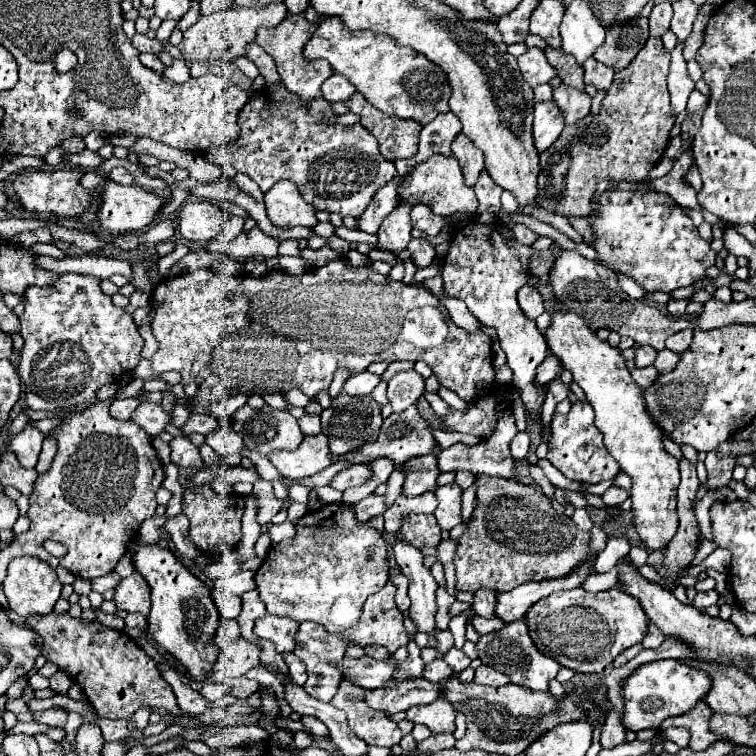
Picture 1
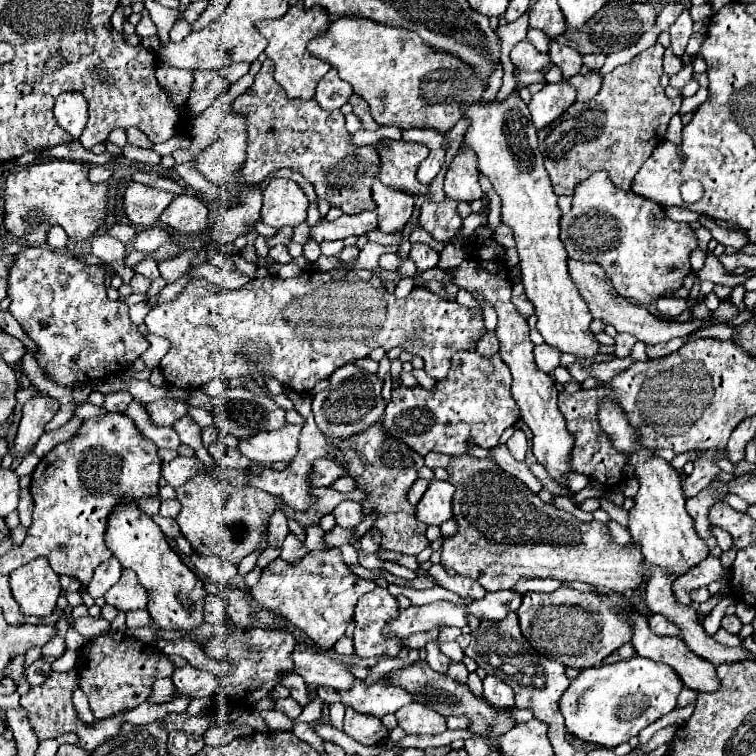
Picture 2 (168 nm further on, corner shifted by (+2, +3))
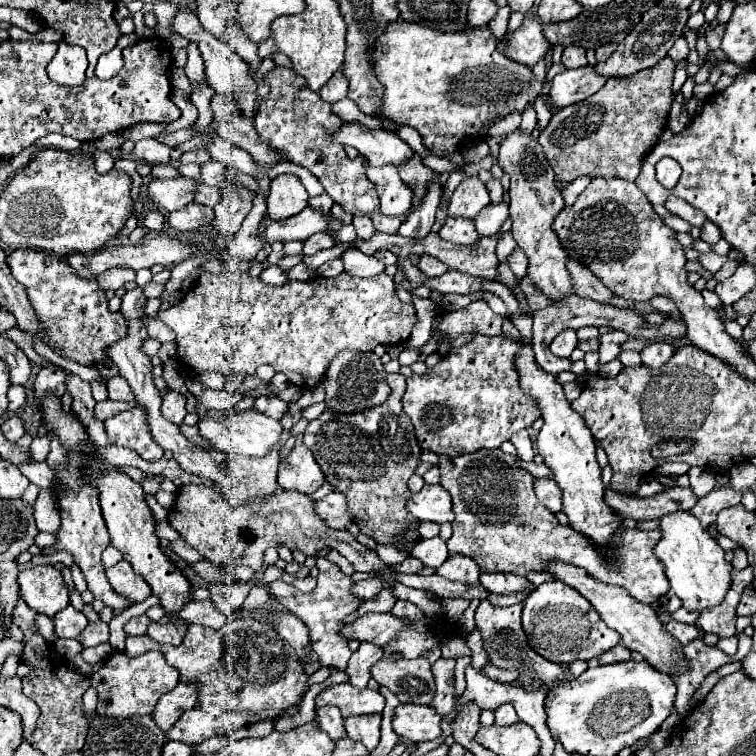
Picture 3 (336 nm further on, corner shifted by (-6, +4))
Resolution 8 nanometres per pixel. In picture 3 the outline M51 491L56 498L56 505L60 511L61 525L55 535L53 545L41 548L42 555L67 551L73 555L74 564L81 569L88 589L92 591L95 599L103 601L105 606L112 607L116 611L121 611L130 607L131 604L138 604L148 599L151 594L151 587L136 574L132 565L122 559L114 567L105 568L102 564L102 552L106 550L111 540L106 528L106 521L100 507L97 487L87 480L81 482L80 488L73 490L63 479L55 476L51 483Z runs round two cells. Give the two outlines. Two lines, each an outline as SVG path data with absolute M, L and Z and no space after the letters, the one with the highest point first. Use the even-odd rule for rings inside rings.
M55 476L51 483L51 491L56 498L56 505L58 505L58 511L60 511L59 517L62 521L60 529L55 535L55 542L53 545L41 548L42 555L67 551L73 555L74 564L81 569L86 578L86 583L88 583L87 588L92 591L95 599L100 599L105 606L112 607L116 611L130 607L130 600L116 594L112 589L106 578L105 565L102 564L102 552L110 546L111 540L100 507L97 487L93 483L83 480L80 488L73 490L63 479Z
M122 559L114 567L105 568L106 578L116 594L126 597L131 604L138 604L148 599L151 594L151 587L136 574L132 565Z

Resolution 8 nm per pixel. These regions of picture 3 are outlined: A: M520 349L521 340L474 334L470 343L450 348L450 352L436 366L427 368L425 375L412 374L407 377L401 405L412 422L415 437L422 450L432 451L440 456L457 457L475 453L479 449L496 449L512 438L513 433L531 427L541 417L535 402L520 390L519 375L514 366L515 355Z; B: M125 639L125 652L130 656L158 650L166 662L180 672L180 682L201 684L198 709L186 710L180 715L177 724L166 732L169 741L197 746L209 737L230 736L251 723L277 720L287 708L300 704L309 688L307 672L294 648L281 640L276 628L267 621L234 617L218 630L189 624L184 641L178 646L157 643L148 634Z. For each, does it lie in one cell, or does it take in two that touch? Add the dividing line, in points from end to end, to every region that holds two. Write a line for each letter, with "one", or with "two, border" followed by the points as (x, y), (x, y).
A: one
B: one

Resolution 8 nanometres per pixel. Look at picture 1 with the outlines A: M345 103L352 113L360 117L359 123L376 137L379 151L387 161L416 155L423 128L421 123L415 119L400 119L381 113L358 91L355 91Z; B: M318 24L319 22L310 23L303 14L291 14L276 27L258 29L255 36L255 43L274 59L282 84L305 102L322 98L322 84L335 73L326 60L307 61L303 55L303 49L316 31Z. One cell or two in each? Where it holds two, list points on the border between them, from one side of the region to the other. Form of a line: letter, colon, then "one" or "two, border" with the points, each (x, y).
A: one
B: one

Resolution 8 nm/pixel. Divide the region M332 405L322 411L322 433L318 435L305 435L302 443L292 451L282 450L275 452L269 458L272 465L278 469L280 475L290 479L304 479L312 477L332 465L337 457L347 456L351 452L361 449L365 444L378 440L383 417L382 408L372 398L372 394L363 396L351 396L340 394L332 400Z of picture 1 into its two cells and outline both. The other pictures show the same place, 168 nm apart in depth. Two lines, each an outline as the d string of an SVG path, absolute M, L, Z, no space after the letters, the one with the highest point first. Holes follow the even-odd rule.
M346 393L340 394L332 400L332 405L322 411L322 433L328 437L331 455L334 459L347 456L351 452L361 449L365 444L378 440L383 417L382 408L372 398L372 394L363 396L351 396Z
M324 433L305 435L297 449L275 452L269 458L280 475L293 480L312 477L332 465L334 460Z

